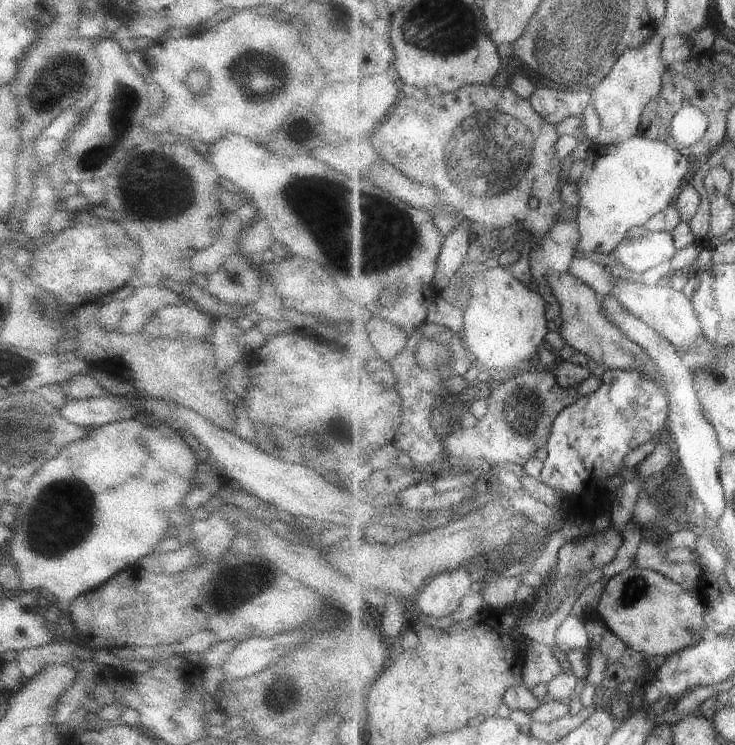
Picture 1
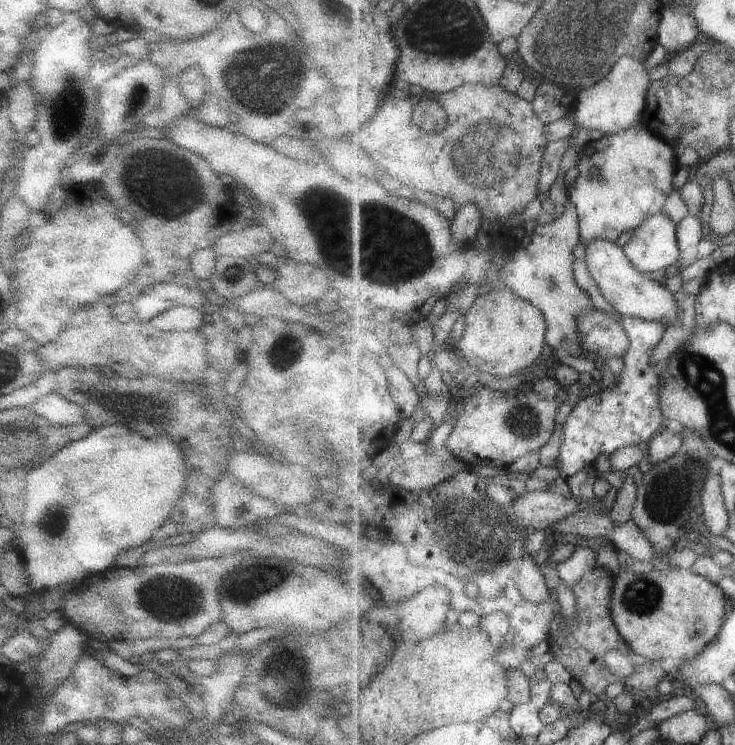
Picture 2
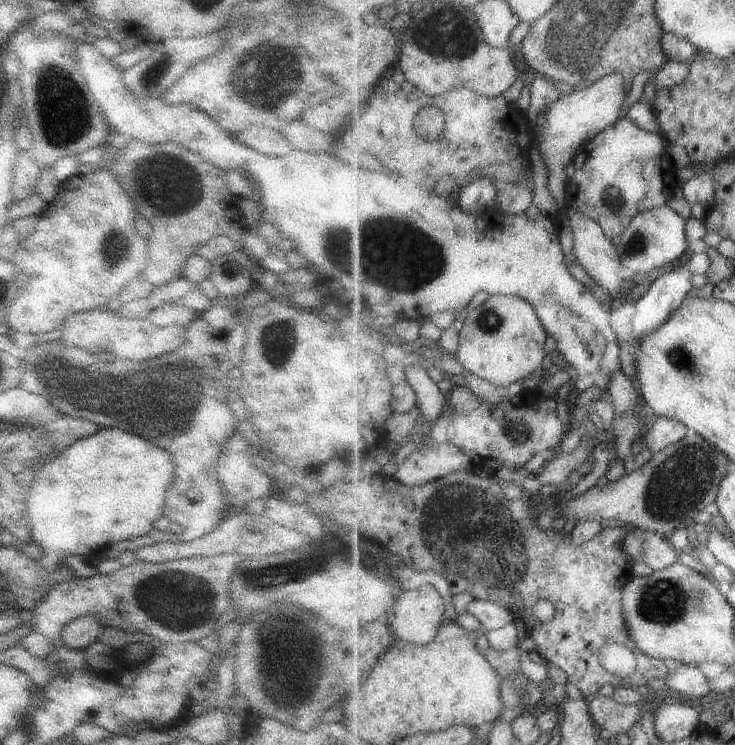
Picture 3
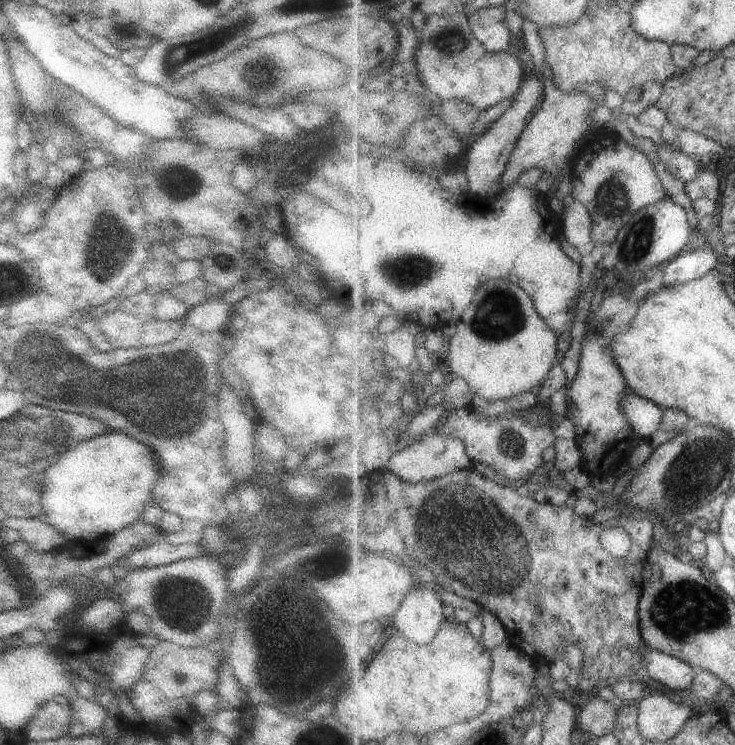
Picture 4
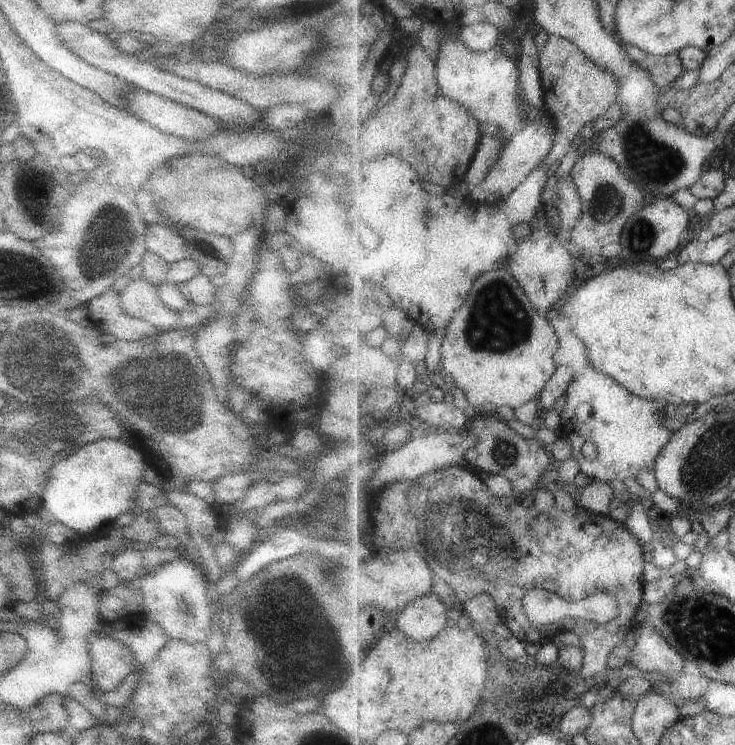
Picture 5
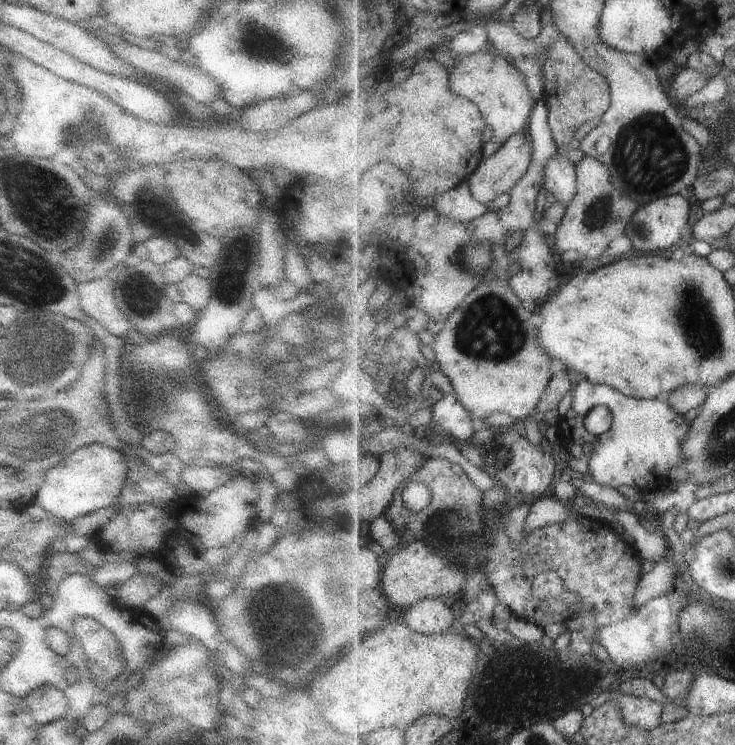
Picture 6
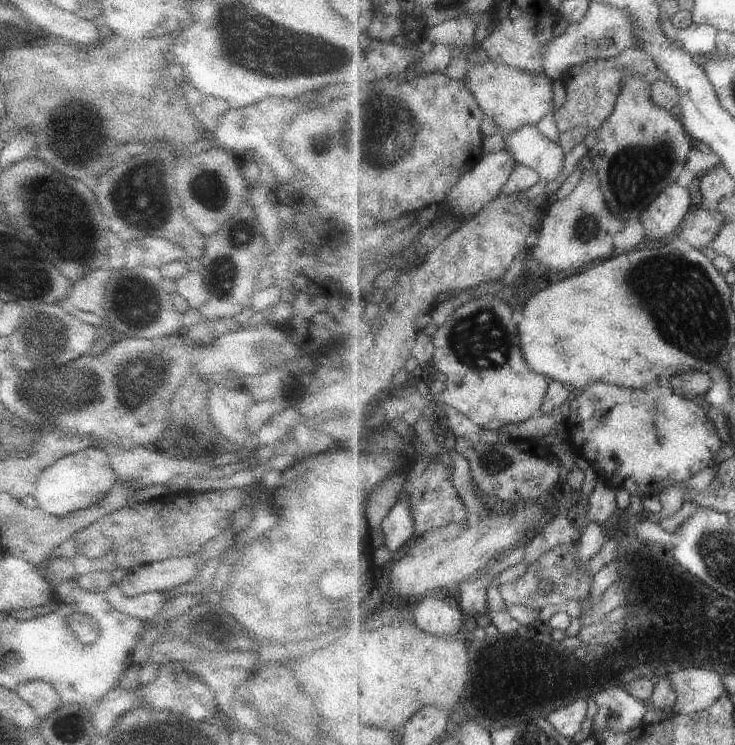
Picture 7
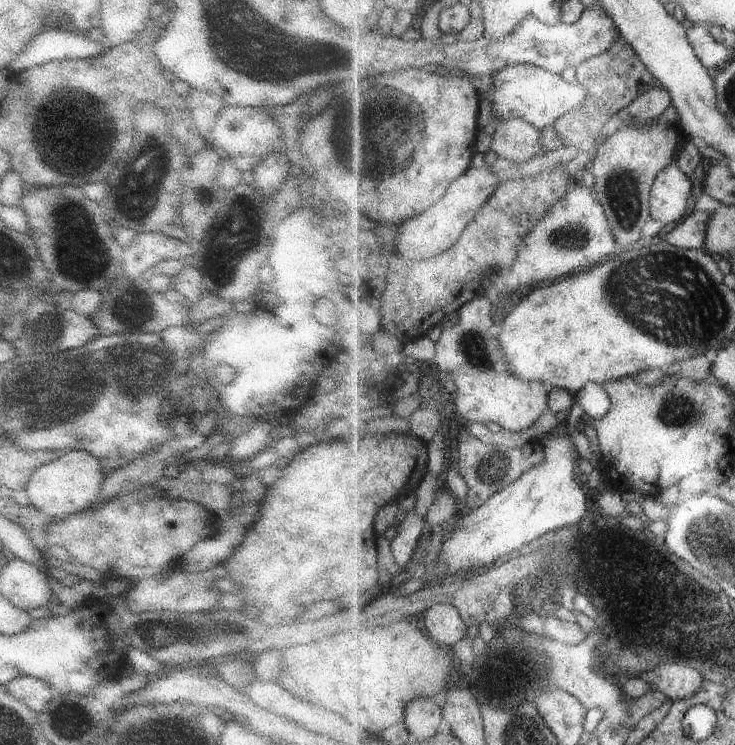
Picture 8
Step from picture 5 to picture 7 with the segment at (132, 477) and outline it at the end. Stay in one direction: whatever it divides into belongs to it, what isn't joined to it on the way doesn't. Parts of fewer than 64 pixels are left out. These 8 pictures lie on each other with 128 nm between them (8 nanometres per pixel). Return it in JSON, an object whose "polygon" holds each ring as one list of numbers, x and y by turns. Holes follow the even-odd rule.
{"polygon":[[94,446,86,447,43,470,36,481,32,497,35,498,37,506,47,513,68,516,77,510,97,505,102,498,106,498,118,482,119,475,120,473,114,470,107,451]]}

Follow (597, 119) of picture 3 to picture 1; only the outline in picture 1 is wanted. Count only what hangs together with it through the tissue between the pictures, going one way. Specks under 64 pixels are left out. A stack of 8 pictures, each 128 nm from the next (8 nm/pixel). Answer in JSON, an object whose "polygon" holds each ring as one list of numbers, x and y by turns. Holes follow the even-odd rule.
{"polygon":[[658,30,643,46,628,50,609,77,591,91,591,104,600,120,602,139,606,144,619,144,639,134,644,110,652,102,652,98,657,98,664,89,665,75,669,70,664,63,664,46,665,39]]}

